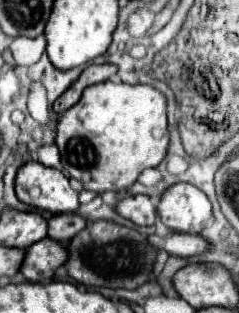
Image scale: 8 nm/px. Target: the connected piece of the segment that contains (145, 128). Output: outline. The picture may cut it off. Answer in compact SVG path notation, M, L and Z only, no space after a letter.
M100 82L86 88L82 100L62 114L56 128L64 174L82 182L86 190L126 190L142 170L156 168L168 148L166 98L150 86Z

